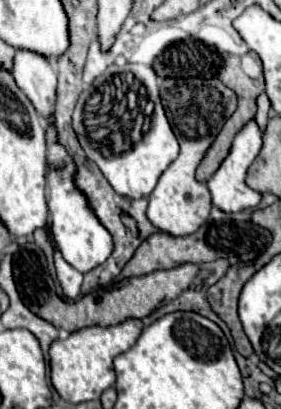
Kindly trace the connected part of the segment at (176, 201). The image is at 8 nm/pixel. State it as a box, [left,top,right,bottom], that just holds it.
[147,78,237,236]

